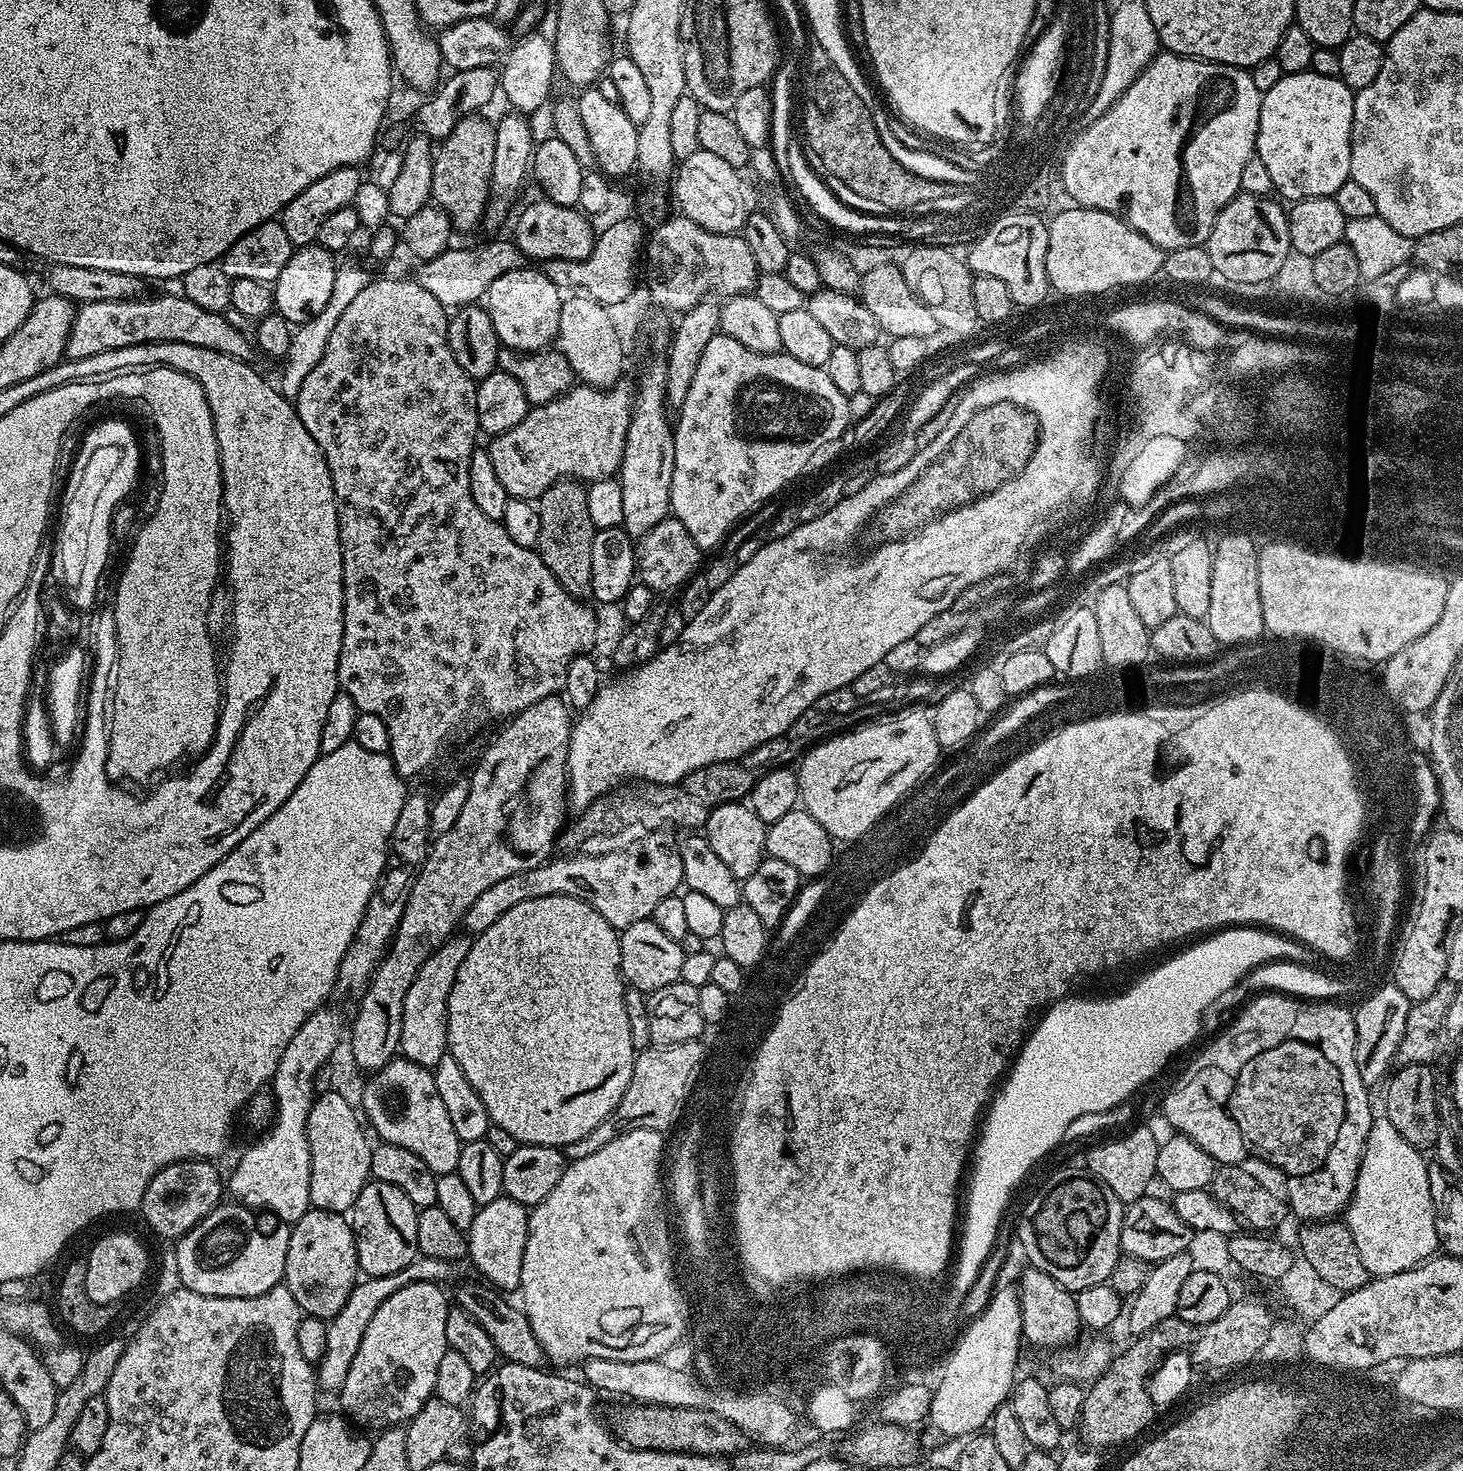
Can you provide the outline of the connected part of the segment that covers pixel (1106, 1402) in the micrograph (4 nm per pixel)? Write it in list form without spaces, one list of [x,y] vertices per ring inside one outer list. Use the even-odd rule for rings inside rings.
[[[1171,1316],[1158,1322],[1153,1330],[1144,1332],[1135,1340],[1124,1354],[1115,1353],[1111,1363],[1098,1379],[1094,1380],[1085,1391],[1083,1410],[1080,1415],[1078,1433],[1087,1447],[1098,1449],[1102,1434],[1122,1434],[1124,1421],[1138,1421],[1142,1418],[1142,1406],[1149,1407],[1151,1400],[1147,1392],[1147,1380],[1158,1365],[1161,1356],[1169,1352],[1187,1349],[1196,1344],[1199,1337],[1195,1332],[1188,1332],[1191,1324],[1179,1316]]]

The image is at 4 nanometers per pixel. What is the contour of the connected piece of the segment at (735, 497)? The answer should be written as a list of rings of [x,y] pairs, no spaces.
[[[717,334],[706,343],[706,348],[702,351],[702,356],[698,361],[694,378],[691,379],[690,388],[686,393],[685,401],[678,408],[680,417],[675,417],[674,431],[674,478],[670,482],[670,502],[672,503],[671,515],[682,526],[686,526],[690,538],[701,550],[708,548],[719,549],[727,539],[729,532],[736,527],[738,522],[751,517],[752,511],[756,512],[778,494],[791,482],[795,476],[800,476],[804,472],[804,467],[823,450],[827,444],[832,444],[840,435],[847,433],[850,428],[850,417],[848,414],[848,397],[830,382],[830,374],[818,366],[806,366],[806,362],[798,362],[798,358],[785,354],[783,351],[774,354],[754,354],[754,350],[746,350],[741,342],[736,342],[734,338]]]

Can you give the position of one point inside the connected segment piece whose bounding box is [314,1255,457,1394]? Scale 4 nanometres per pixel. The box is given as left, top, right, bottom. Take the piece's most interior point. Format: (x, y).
(345, 1330)

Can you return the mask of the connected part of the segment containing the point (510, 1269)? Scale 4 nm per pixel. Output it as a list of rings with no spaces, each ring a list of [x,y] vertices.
[[[501,1194],[494,1202],[479,1205],[474,1222],[466,1233],[468,1237],[467,1259],[481,1272],[491,1287],[504,1294],[512,1294],[520,1287],[522,1278],[522,1254],[526,1254],[529,1209],[514,1202],[514,1198]]]

